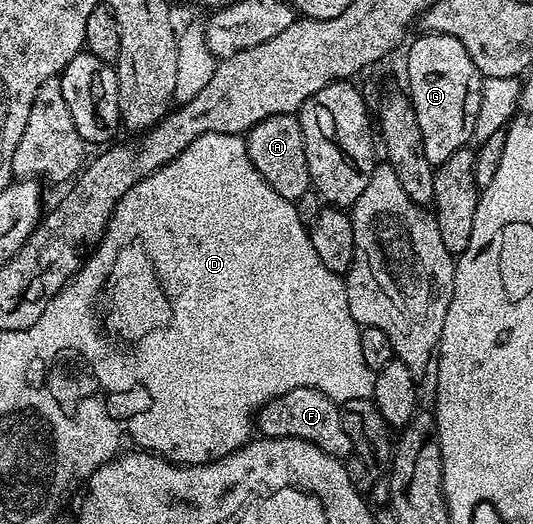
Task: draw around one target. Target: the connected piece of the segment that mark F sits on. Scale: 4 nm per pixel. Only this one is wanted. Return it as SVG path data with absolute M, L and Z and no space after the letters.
M293 388L293 392L285 392L280 398L269 400L253 419L253 426L265 438L296 438L312 442L321 452L344 460L353 454L351 441L341 428L339 415L340 403L329 400L325 392L317 392L317 388Z

